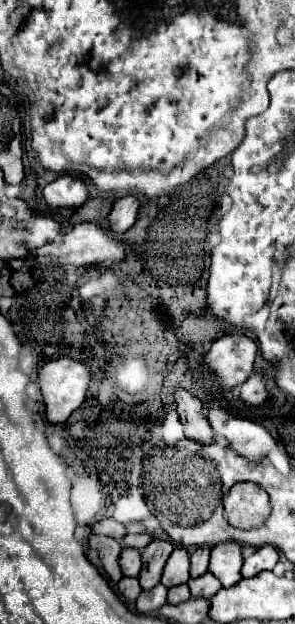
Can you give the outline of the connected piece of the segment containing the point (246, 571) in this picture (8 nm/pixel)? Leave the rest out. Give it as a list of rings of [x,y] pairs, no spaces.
[[[265,546],[265,548],[257,548],[257,552],[249,558],[245,558],[243,562],[243,578],[251,578],[251,576],[257,576],[259,572],[263,570],[273,570],[273,566],[277,564],[279,560],[279,552],[277,548],[273,546]]]

